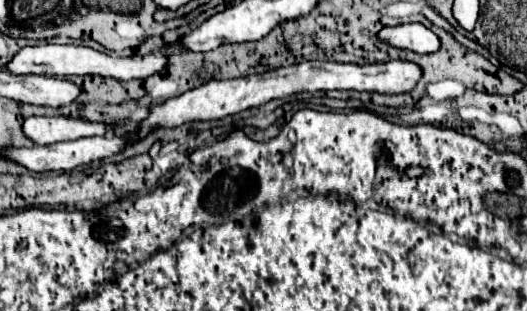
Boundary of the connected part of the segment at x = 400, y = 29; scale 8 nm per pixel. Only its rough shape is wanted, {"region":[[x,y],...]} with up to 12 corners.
{"region":[[421,23],[385,27],[393,47],[435,53],[441,39]]}

